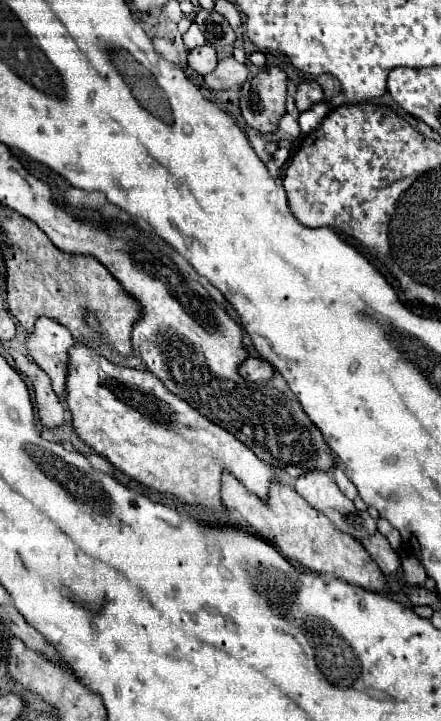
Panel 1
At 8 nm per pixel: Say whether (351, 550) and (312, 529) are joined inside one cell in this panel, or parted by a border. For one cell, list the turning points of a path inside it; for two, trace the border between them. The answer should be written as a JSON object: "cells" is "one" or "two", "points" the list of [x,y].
{"cells":"one","points":[[333,540]]}

